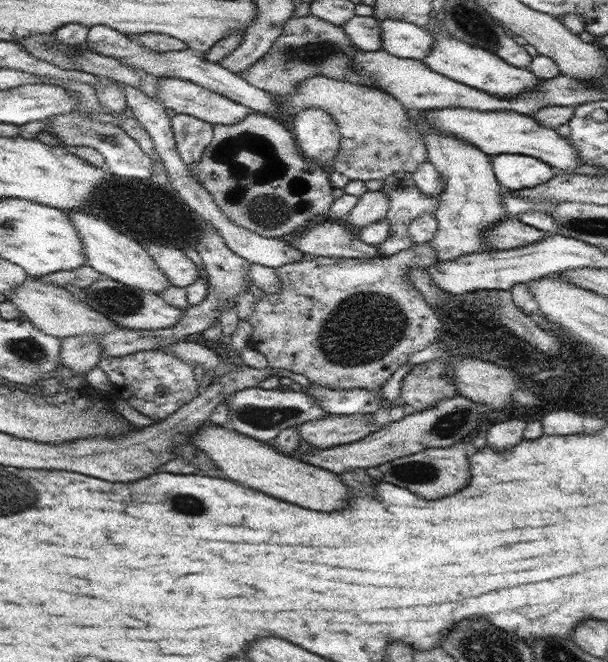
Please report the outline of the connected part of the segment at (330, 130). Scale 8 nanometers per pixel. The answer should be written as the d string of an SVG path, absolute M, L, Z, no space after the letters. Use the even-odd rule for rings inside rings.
M303 108L299 114L295 114L291 124L299 152L307 160L331 170L333 158L341 146L341 132L331 114L327 114L323 108Z

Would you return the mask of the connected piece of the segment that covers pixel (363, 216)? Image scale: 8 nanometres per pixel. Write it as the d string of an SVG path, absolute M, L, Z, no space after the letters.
M365 192L359 196L355 208L345 216L347 224L353 224L353 228L361 228L373 222L379 222L389 212L389 198L385 192Z

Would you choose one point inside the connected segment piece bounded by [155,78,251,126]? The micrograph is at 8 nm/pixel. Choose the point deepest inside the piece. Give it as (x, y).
(184, 97)

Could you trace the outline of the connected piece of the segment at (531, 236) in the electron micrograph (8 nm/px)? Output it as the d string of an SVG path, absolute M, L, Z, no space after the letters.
M505 218L499 224L491 226L489 232L485 232L485 244L491 250L511 250L525 244L535 244L537 240L543 240L547 236L547 232L521 224L517 218Z

